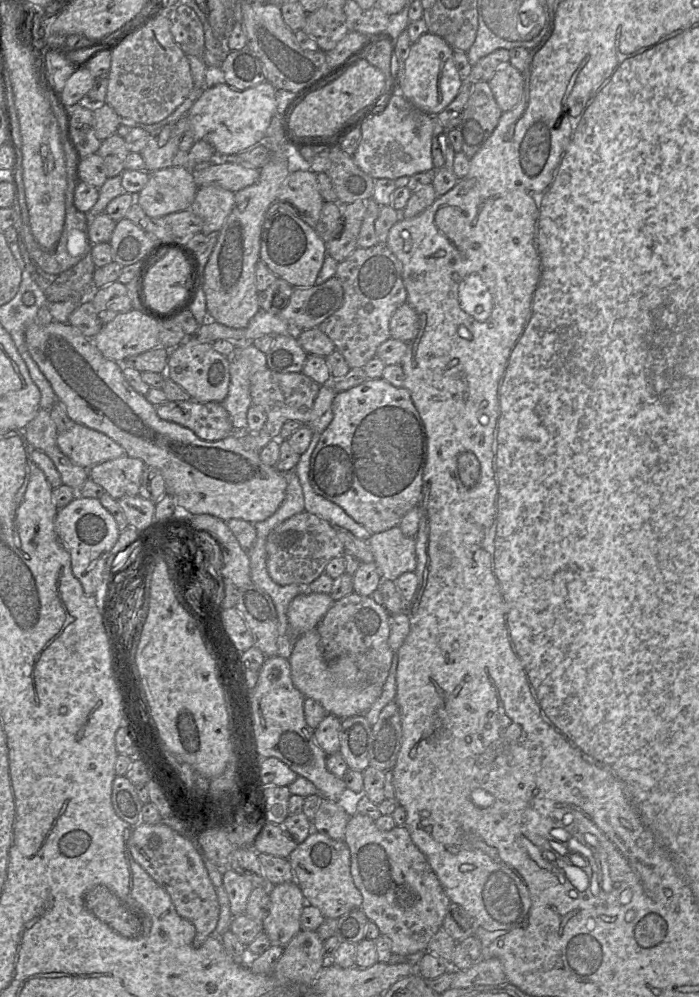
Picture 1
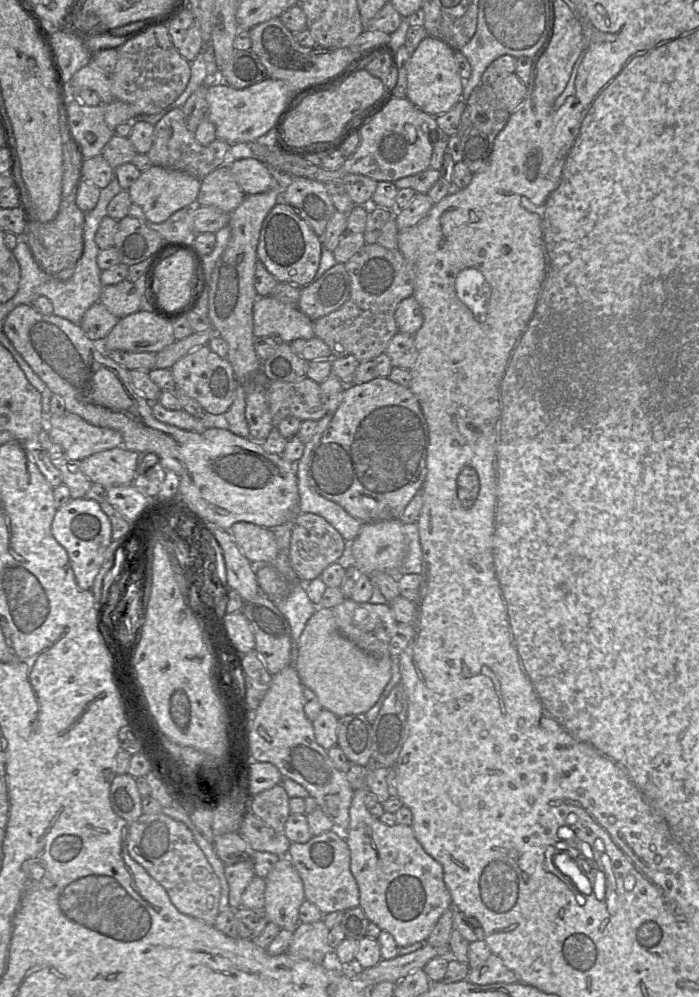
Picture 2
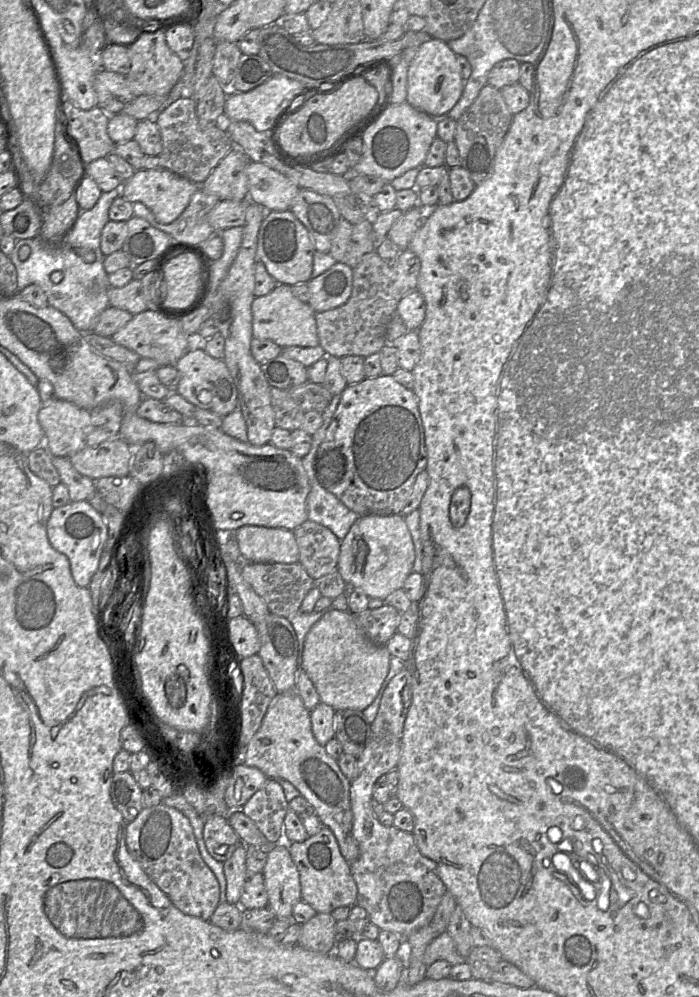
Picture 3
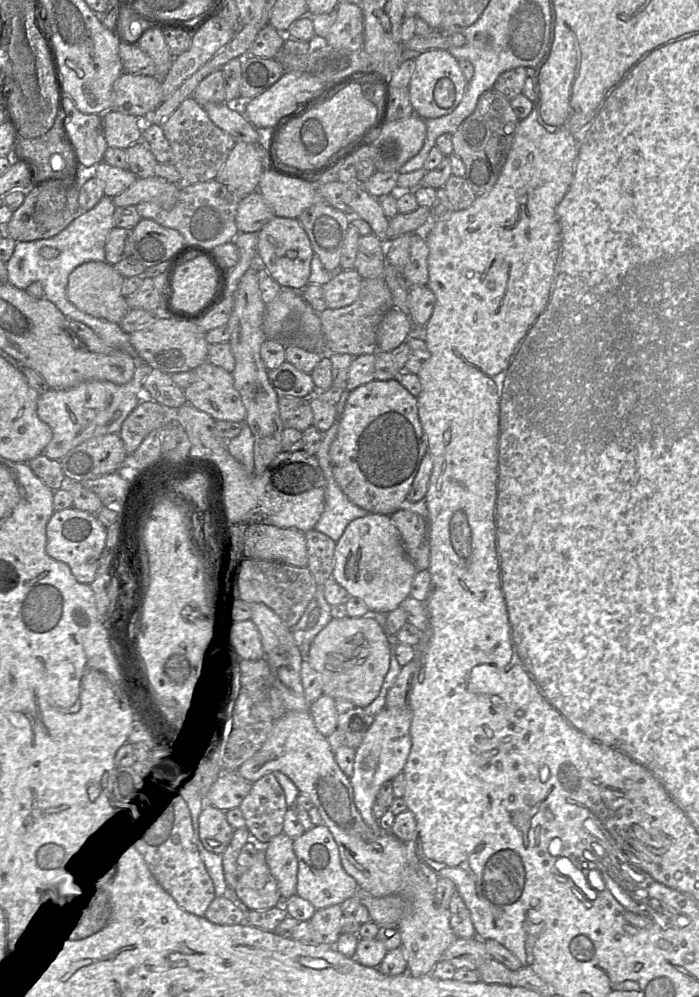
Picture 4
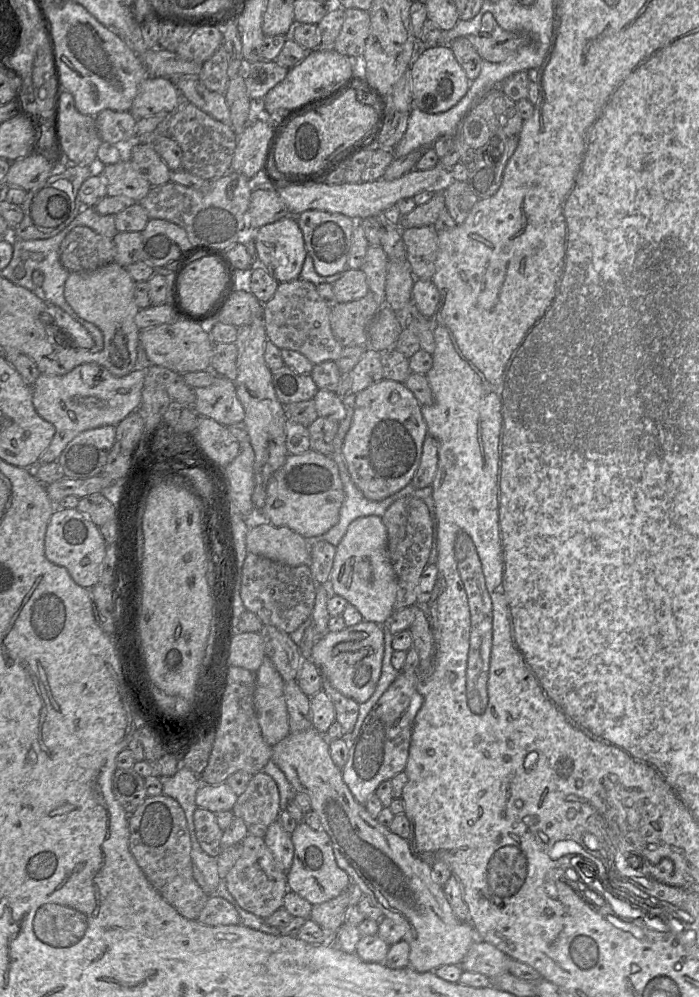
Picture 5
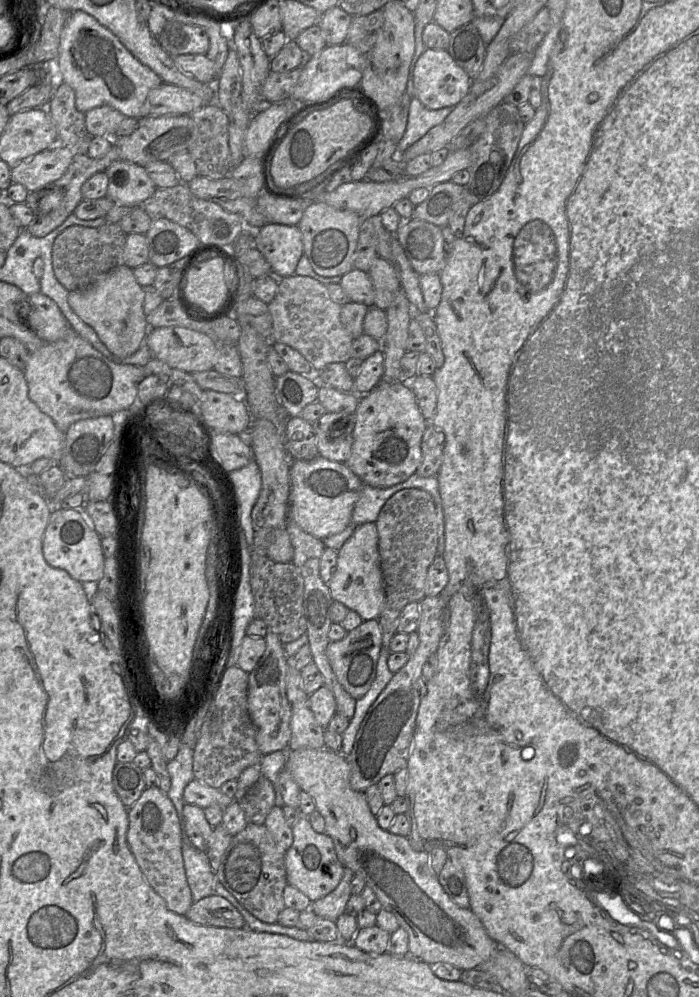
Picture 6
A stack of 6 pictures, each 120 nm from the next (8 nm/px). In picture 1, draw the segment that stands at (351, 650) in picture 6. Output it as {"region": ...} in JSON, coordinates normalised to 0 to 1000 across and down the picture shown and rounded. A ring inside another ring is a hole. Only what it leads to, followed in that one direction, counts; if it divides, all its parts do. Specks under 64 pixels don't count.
{"region":[[[454,630],[423,640],[412,662],[419,687],[436,700],[452,702],[468,716],[476,716],[485,721],[521,718],[546,695],[546,689],[518,684],[518,677],[501,659],[466,660]]]}

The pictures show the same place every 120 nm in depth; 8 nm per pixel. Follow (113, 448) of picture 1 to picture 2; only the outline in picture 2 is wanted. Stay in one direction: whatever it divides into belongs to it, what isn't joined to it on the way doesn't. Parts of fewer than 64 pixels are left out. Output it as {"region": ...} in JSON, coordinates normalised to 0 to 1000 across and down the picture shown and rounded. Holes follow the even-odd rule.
{"region":[[[96,412],[89,416],[69,416],[66,431],[73,442],[84,446],[102,461],[116,462],[176,446],[176,438],[169,432],[132,426]]]}

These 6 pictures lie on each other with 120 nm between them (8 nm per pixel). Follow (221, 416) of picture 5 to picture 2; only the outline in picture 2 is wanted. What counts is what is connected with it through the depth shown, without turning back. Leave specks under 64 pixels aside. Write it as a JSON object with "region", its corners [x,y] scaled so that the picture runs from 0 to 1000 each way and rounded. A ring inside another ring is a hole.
{"region":[[[298,346],[286,347],[256,360],[245,369],[253,390],[278,400],[306,420],[316,417],[332,406],[340,381],[325,359],[316,359]]]}

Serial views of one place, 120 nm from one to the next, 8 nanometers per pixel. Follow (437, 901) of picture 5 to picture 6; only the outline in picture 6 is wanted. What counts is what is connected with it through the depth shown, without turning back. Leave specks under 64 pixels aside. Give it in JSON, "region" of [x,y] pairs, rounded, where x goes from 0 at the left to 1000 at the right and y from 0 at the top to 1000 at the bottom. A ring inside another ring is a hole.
{"region":[[[468,750],[411,752],[409,770],[429,792],[449,802],[452,812],[465,822],[465,837],[476,843],[485,864],[521,882],[524,889],[535,894],[546,912],[561,916],[572,930],[582,935],[587,960],[614,969],[644,967],[661,975],[682,972],[701,962],[715,949],[701,941],[688,924],[671,911],[655,909],[635,895],[627,878],[615,869],[611,855],[594,854],[584,841],[561,837],[541,827],[522,795],[505,792],[501,787],[501,767],[495,759]]]}

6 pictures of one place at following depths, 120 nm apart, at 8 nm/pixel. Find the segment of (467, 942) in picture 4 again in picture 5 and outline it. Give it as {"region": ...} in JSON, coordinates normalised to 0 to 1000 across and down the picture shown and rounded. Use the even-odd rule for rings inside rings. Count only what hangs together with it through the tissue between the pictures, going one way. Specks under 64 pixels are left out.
{"region":[[[681,943],[657,969],[661,974],[687,976],[701,982],[728,976],[732,963],[704,947]]]}

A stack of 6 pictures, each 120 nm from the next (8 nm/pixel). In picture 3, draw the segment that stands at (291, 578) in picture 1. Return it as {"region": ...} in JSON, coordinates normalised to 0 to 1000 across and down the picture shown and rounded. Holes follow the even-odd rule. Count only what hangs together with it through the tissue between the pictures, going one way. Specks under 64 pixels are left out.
{"region":[[[438,522],[419,533],[428,551],[428,565],[449,581],[484,573],[488,543],[468,529]]]}

